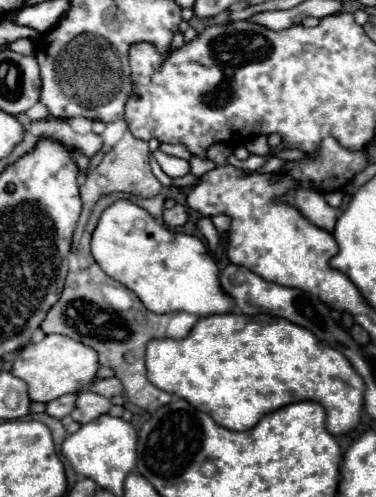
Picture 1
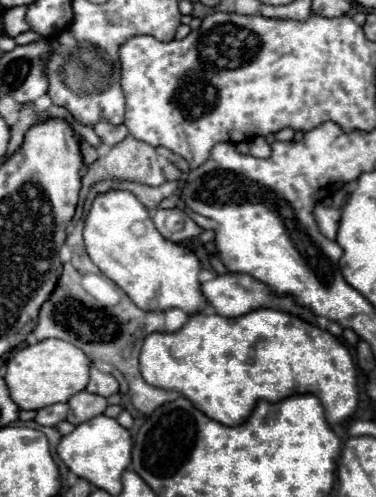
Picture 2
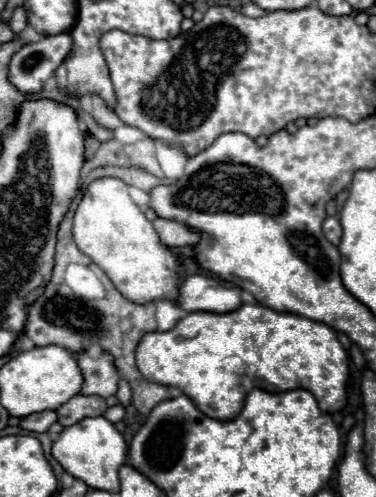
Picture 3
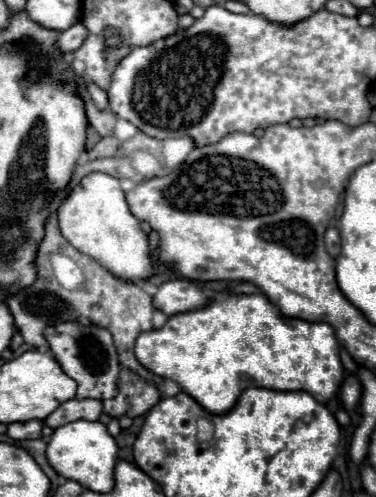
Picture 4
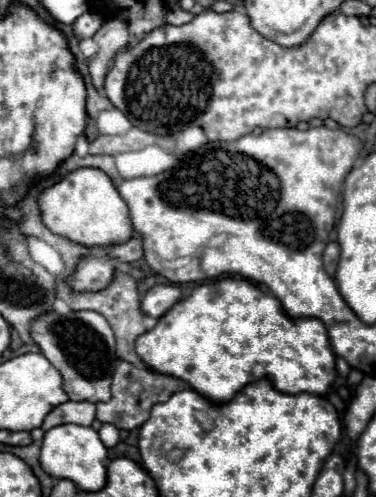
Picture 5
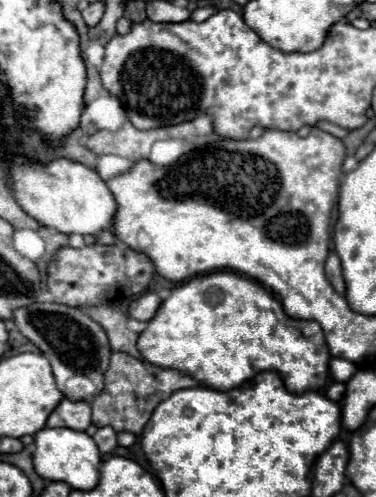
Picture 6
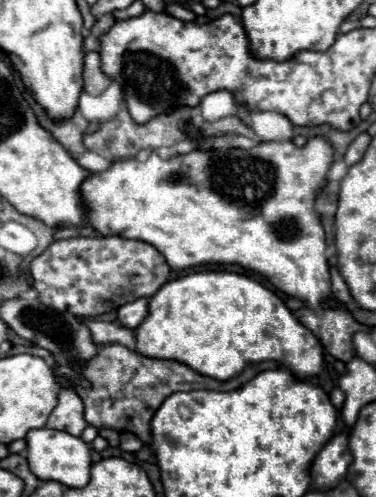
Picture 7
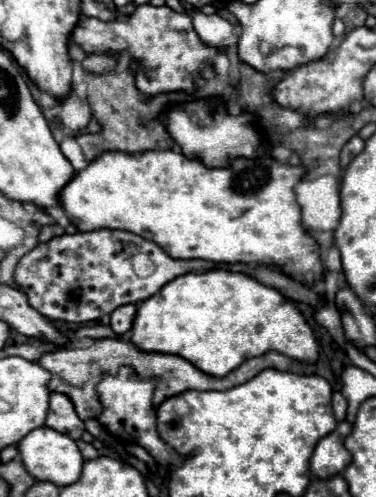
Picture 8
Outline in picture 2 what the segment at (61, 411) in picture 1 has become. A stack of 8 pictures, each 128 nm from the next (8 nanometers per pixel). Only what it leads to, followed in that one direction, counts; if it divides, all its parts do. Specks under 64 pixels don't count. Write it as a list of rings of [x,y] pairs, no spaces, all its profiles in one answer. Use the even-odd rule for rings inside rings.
[[[52,404],[48,408],[38,410],[34,422],[40,426],[56,426],[58,422],[66,420],[66,414],[68,414],[68,404]]]

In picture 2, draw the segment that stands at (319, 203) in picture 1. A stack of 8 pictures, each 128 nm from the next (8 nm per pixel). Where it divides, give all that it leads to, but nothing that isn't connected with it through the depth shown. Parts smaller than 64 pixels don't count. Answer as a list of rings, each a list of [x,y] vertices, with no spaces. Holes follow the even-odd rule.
[[[316,204],[316,222],[320,226],[320,232],[330,238],[330,240],[336,240],[336,234],[338,234],[338,226],[340,226],[340,208],[338,206],[322,206],[322,204]]]

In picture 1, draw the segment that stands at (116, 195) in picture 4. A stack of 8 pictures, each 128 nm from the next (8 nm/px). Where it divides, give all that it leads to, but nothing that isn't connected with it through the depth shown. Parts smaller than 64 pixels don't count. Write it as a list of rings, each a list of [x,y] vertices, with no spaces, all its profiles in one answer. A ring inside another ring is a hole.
[[[126,198],[116,200],[100,214],[90,246],[98,266],[132,290],[150,312],[188,312],[200,318],[234,308],[234,300],[220,288],[218,266],[206,246],[194,236],[164,228],[144,208]]]

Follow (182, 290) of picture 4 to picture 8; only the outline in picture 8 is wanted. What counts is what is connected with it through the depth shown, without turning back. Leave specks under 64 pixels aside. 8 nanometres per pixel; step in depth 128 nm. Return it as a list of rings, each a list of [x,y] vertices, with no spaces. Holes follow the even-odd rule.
[[[126,304],[126,306],[116,308],[116,312],[112,312],[112,316],[110,316],[110,328],[116,334],[128,332],[130,326],[132,326],[134,314],[136,314],[136,304]]]

